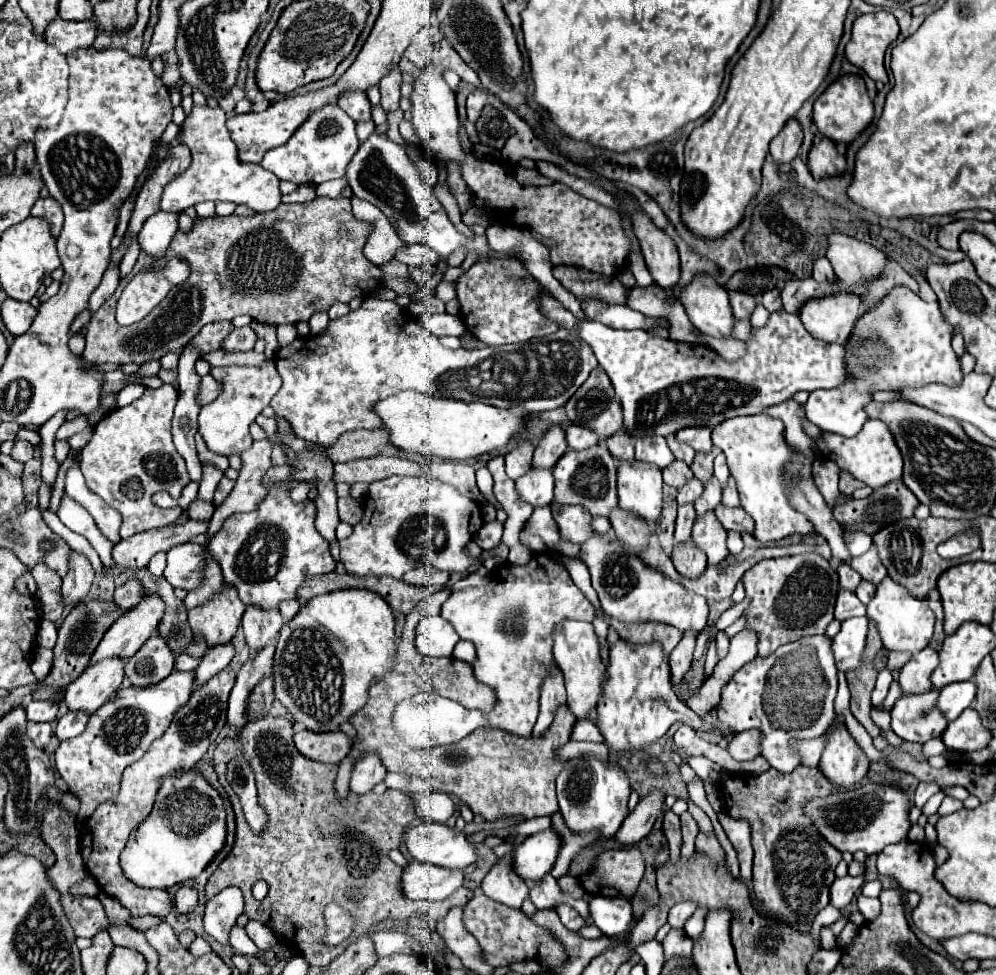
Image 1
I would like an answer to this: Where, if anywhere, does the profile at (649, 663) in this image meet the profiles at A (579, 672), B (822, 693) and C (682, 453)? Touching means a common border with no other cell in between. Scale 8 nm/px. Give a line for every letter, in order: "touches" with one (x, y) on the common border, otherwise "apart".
A: touches (601, 687)
B: touches (725, 731)
C: apart

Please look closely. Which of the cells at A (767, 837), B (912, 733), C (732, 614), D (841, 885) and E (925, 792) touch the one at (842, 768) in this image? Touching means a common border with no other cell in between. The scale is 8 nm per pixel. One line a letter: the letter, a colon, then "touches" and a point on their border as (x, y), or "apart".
A: touches (826, 776)
B: apart
C: apart
D: apart
E: apart

